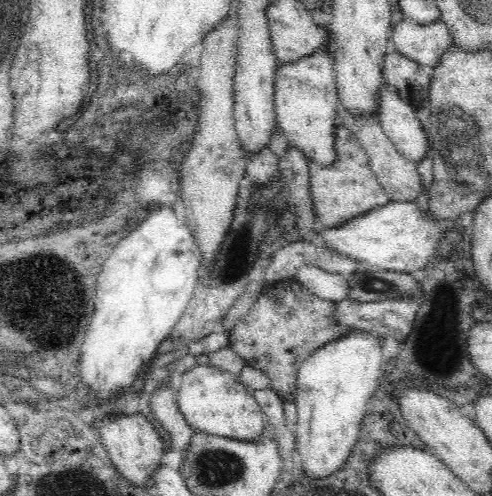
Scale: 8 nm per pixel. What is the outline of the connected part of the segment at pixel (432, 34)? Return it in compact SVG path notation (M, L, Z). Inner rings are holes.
M404 18L392 25L389 33L391 49L419 65L437 65L444 51L454 46L450 29L440 20L421 25Z

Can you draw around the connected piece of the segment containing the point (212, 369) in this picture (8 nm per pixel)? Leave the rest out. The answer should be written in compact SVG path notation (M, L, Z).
M196 364L180 377L175 401L186 422L196 432L248 442L257 441L262 435L275 434L275 426L262 413L253 392L230 373L212 365Z

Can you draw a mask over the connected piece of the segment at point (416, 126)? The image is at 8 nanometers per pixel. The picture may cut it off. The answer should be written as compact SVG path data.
M390 85L380 87L377 121L392 141L394 148L405 158L417 163L430 152L428 135L420 124L416 108L405 102Z

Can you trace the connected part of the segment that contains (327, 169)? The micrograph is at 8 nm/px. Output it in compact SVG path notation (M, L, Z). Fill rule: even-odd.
M338 122L334 129L336 160L329 166L308 161L310 192L316 216L326 227L337 227L347 220L388 204L391 200L369 167L369 158L357 138Z

